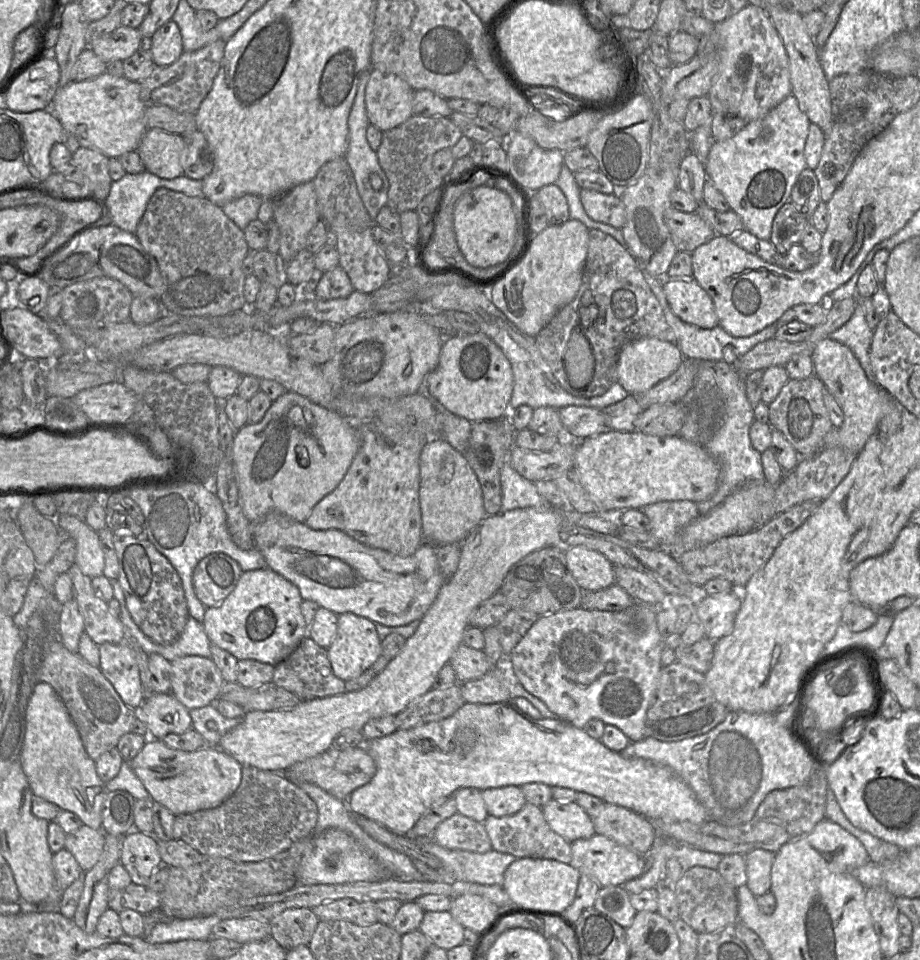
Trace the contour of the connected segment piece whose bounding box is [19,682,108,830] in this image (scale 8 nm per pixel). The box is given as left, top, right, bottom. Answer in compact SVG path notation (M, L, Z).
M38 682L30 697L19 761L34 796L73 812L92 829L101 829L102 805L108 793L104 788L105 783L99 778L96 762L87 754L66 706L46 682Z

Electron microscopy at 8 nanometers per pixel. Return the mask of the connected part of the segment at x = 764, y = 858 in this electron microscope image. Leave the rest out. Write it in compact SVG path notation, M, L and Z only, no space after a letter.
M755 849L744 855L746 861L746 885L752 894L761 896L771 889L771 869L775 853Z

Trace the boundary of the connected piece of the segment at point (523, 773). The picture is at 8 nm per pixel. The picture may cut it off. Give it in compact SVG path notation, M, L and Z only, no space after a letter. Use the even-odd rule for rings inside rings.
M512 700L493 704L465 703L450 717L411 729L397 729L384 737L366 740L363 746L374 759L376 772L367 784L349 795L346 804L355 815L374 820L397 835L410 833L415 823L429 809L452 797L460 788L471 787L482 791L509 785L521 787L526 783L544 783L549 787L558 786L588 793L649 820L698 825L711 819L693 790L671 768L612 751L583 729L559 718L534 719L520 710ZM459 728L475 731L476 744L473 747L462 746L457 742Z

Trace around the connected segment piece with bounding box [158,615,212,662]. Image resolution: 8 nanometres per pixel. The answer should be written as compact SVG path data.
M189 615L180 637L172 644L171 649L164 650L158 647L158 654L169 662L183 656L203 656L211 658L211 642L207 637L201 622Z

